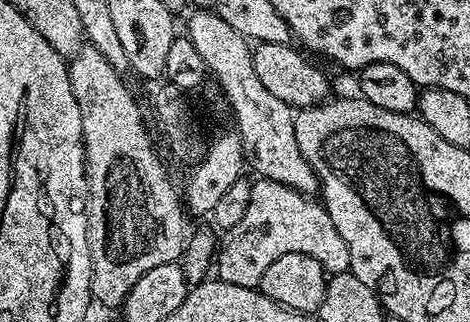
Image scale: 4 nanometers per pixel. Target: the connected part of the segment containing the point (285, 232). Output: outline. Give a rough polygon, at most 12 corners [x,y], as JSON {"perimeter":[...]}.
{"perimeter":[[281,182],[252,183],[224,231],[220,281],[260,287],[288,254],[326,275],[351,252],[324,205]]}

